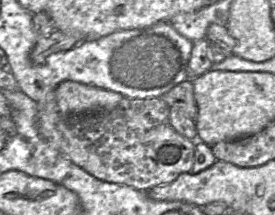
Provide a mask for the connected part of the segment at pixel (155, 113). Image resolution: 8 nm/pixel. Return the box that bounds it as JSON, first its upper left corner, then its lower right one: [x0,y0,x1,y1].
[37,91,195,191]

